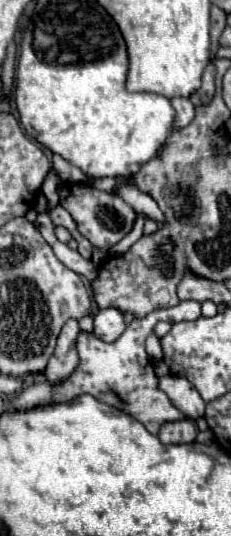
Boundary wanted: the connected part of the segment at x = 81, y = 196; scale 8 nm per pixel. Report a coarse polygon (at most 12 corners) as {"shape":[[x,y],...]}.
{"shape":[[85,183],[63,185],[59,203],[93,247],[111,249],[137,213]]}

